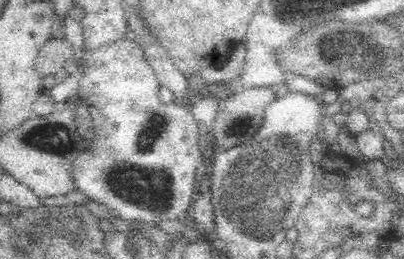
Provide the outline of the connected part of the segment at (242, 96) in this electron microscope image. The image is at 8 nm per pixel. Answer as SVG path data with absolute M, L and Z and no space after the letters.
M250 86L232 89L223 97L211 128L211 140L215 140L214 149L225 149L225 134L231 133L233 122L229 118L249 118L247 134L255 134L261 126L263 110L274 100L272 88Z

